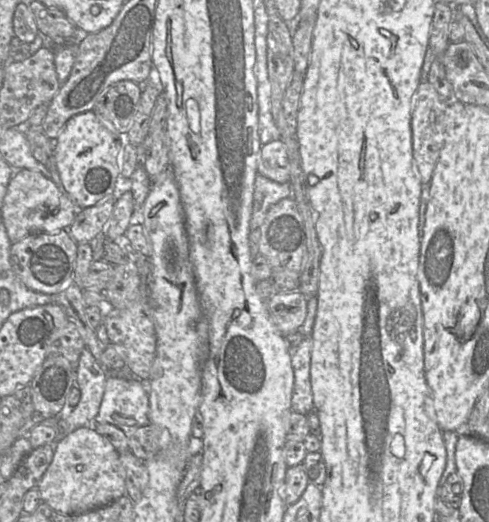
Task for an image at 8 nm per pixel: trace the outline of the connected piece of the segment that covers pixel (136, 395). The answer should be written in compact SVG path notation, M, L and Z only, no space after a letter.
M108 376L100 409L95 417L95 423L114 425L121 429L128 438L138 428L149 424L148 383L149 380Z

